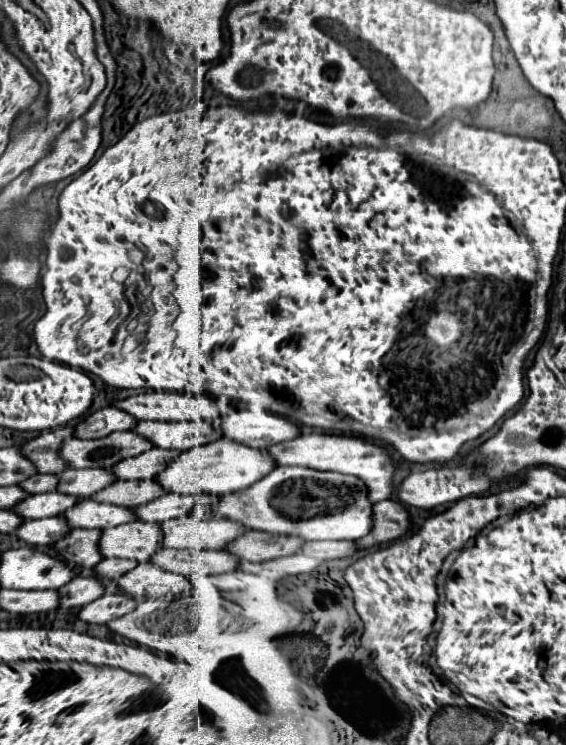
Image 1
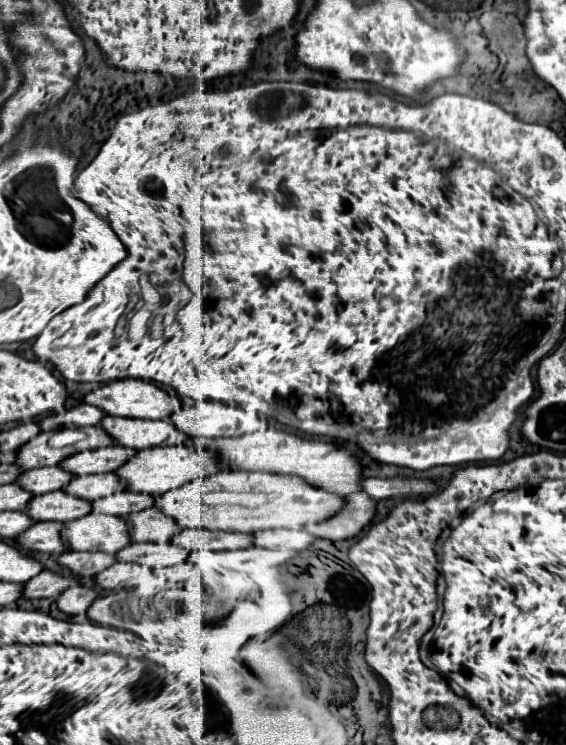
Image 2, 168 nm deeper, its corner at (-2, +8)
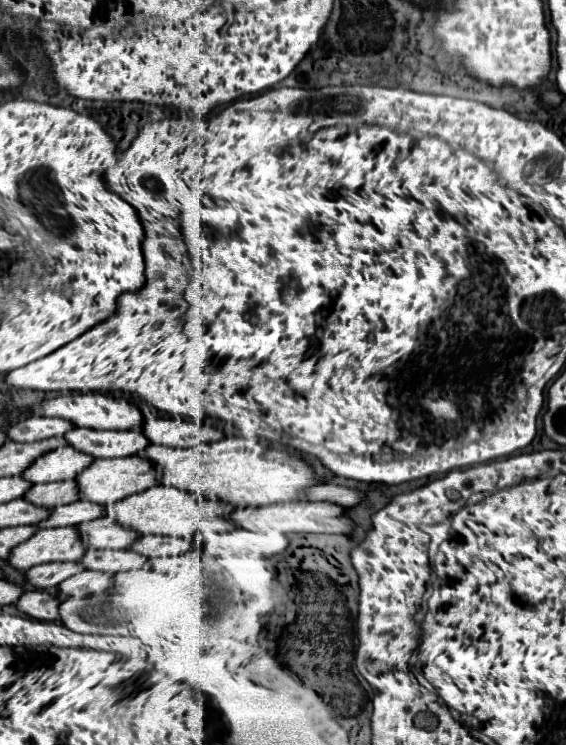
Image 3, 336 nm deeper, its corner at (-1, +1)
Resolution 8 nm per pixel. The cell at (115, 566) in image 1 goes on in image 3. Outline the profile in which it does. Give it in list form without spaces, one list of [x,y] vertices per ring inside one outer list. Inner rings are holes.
[[[50,562],[50,564],[40,564],[24,572],[26,582],[32,588],[38,590],[52,590],[56,584],[66,580],[66,576],[72,576],[74,572],[82,572],[82,566],[78,562],[66,564],[66,562]]]

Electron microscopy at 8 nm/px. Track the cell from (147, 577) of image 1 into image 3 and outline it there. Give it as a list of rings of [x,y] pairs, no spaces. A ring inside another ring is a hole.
[[[82,570],[66,580],[62,580],[56,590],[58,596],[90,596],[96,592],[104,592],[112,586],[112,574],[104,572],[92,572],[92,570]]]

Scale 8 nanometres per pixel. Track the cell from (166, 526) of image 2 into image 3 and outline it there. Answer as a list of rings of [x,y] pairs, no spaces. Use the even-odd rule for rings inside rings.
[[[98,518],[98,520],[90,520],[90,522],[84,522],[84,524],[78,524],[76,530],[80,532],[80,538],[84,540],[84,544],[86,544],[88,548],[122,550],[122,548],[128,548],[128,546],[136,540],[136,536],[140,536],[140,534],[134,534],[134,532],[130,532],[130,530],[126,530],[126,528],[110,522],[110,520],[106,520],[106,518]]]

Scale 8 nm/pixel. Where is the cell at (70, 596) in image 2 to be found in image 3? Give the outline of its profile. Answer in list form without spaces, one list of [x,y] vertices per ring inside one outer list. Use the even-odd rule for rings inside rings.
[[[26,590],[12,606],[34,620],[58,620],[56,596],[42,590]]]

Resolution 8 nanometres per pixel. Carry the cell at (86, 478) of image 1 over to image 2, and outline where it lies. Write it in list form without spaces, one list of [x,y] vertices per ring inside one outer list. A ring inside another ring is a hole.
[[[41,467],[41,469],[31,469],[25,471],[17,485],[23,485],[23,489],[31,489],[35,495],[43,495],[43,493],[51,493],[51,491],[59,491],[65,485],[69,485],[69,481],[75,475],[61,469],[61,467]]]

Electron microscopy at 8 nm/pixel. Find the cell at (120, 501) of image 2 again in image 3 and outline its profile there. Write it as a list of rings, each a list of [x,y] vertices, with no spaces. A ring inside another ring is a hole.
[[[74,502],[50,508],[50,516],[36,524],[36,528],[58,528],[58,526],[76,526],[86,520],[94,520],[104,516],[104,508],[94,502]]]

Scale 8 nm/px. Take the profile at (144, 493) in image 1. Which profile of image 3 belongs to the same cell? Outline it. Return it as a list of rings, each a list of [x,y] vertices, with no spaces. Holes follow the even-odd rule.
[[[50,482],[50,484],[34,484],[24,496],[34,506],[54,508],[62,504],[70,504],[78,500],[78,488],[74,482]]]

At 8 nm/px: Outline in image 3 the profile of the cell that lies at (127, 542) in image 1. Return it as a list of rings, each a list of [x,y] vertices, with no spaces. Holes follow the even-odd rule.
[[[48,528],[38,530],[26,542],[18,544],[10,556],[8,564],[16,570],[28,570],[38,564],[48,562],[76,562],[86,552],[86,544],[82,544],[76,528]]]

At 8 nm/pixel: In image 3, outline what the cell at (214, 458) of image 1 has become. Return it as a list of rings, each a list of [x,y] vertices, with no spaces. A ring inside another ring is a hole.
[[[126,456],[114,460],[94,460],[74,478],[74,482],[78,484],[80,500],[88,500],[96,504],[112,504],[114,500],[122,500],[130,494],[144,492],[150,486],[158,486],[158,474],[148,460],[138,456]]]

